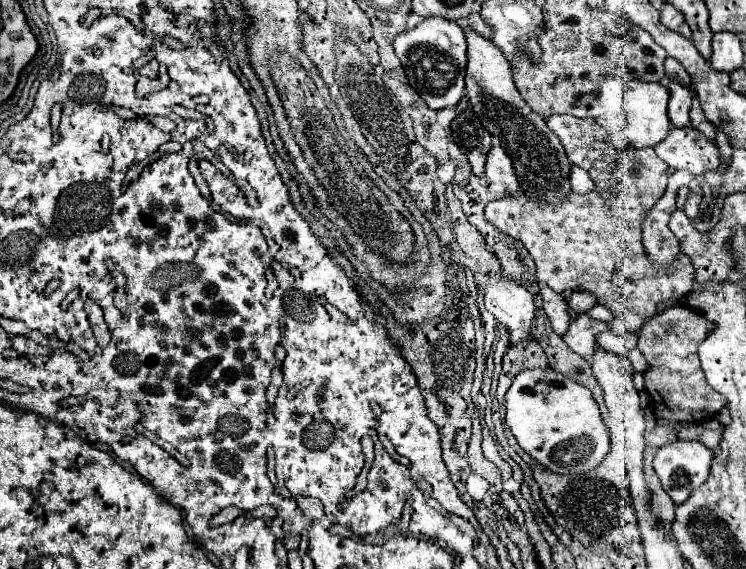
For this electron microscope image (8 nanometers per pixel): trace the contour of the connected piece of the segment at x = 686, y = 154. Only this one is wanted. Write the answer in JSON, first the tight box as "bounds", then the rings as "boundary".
{"bounds":[654,128,718,176],"boundary":[[[672,128],[668,136],[654,146],[654,152],[670,166],[684,168],[694,176],[718,168],[718,150],[694,128]]]}

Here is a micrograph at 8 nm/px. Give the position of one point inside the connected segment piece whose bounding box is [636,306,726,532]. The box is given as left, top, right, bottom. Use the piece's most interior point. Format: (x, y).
(674, 380)

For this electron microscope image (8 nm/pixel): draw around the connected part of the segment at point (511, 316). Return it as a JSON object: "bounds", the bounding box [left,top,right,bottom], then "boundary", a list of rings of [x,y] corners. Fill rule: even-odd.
{"bounds":[484,278,534,336],"boundary":[[[500,278],[496,282],[488,282],[484,292],[486,310],[492,312],[498,322],[508,326],[510,332],[520,330],[526,336],[530,334],[534,318],[534,300],[526,288]]]}

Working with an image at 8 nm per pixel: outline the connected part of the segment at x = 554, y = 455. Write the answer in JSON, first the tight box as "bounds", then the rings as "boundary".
{"bounds":[506,370,610,474],"boundary":[[[548,370],[520,372],[506,392],[506,424],[520,448],[554,474],[592,472],[608,454],[610,442],[592,392],[574,380]]]}

